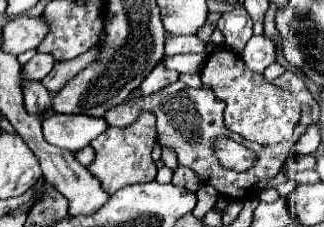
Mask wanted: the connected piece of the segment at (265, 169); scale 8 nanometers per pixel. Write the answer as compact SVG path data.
M168 85L168 87L160 89L158 93L150 93L150 97L138 97L138 103L130 101L130 97L128 97L122 105L116 105L114 109L110 109L110 113L106 113L106 121L116 127L126 127L136 119L136 115L142 109L148 109L156 115L158 141L162 145L174 149L178 163L184 167L190 167L194 173L198 173L204 183L214 185L222 197L232 197L232 199L240 199L240 201L244 201L244 197L256 197L266 187L266 183L280 173L280 169L286 165L286 161L290 159L292 149L294 149L294 145L290 145L290 141L282 141L276 145L258 145L258 143L246 141L242 137L242 145L246 145L258 153L258 163L244 173L228 171L214 157L214 151L210 147L212 139L218 135L226 135L226 137L232 137L234 141L238 141L240 137L226 129L226 125L222 121L224 103L218 97L214 97L212 89L204 89L204 87L192 89L188 85Z

